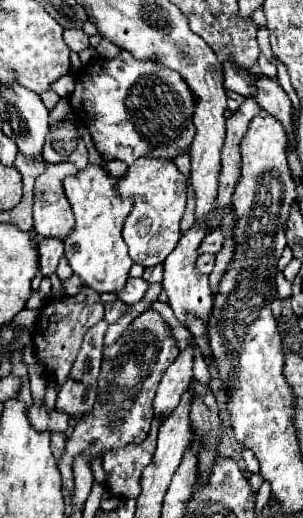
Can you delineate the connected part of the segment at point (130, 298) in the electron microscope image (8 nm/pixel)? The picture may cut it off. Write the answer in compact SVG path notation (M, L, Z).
M129 278L127 280L127 284L125 284L125 288L123 290L119 290L119 300L123 300L125 304L135 304L135 302L139 302L143 296L145 296L145 292L147 292L147 282L143 280L143 278Z

